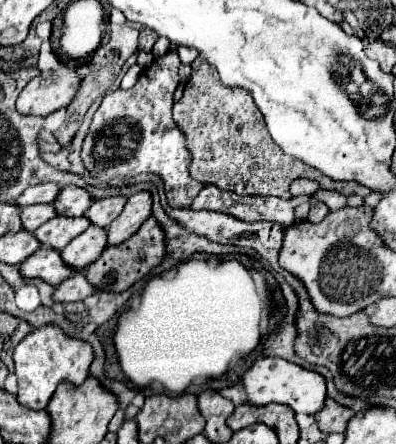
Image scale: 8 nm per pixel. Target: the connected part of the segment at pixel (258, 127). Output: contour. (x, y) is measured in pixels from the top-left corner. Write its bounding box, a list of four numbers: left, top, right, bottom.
[173,57,371,199]

